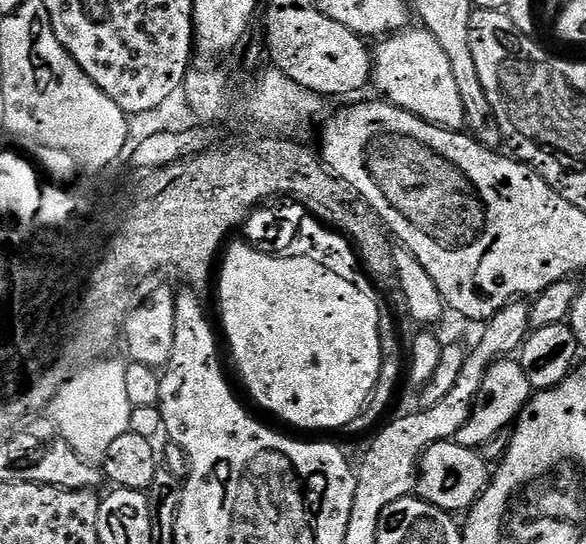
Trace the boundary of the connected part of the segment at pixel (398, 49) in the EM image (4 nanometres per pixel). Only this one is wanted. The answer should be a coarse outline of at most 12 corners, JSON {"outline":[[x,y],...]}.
{"outline":[[423,29],[374,47],[374,87],[435,127],[468,118],[450,60]]}

